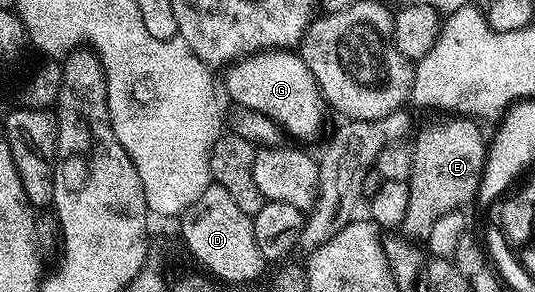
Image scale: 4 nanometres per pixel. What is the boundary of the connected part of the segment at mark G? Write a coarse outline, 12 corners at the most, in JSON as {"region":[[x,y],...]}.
{"region":[[262,48],[227,65],[234,104],[289,135],[322,126],[301,53]]}

